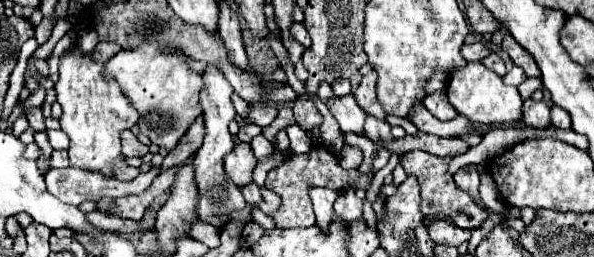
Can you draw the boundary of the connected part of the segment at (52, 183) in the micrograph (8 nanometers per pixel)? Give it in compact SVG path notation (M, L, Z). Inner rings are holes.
M75 167L65 169L51 169L45 175L47 189L57 199L69 205L81 205L83 201L99 199L99 197L127 197L143 193L153 179L159 175L159 169L151 169L147 173L139 173L133 181L119 181L119 179L105 179L99 173L83 171Z

